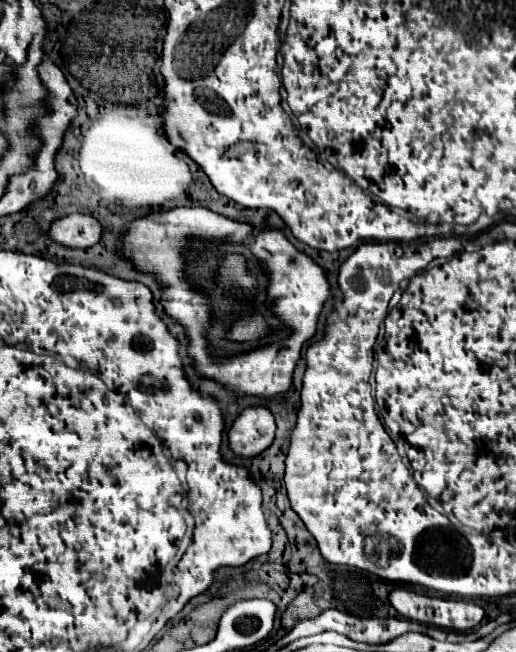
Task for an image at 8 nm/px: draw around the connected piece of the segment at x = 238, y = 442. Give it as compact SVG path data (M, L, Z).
M247 407L229 431L229 447L241 457L255 457L275 439L275 417L269 407Z

